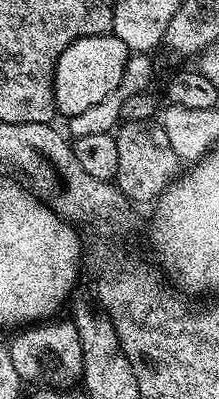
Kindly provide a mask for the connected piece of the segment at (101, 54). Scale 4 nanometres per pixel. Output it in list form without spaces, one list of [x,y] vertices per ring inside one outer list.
[[[111,33],[83,37],[70,43],[70,47],[62,51],[56,64],[54,99],[57,114],[70,118],[82,115],[82,111],[90,111],[94,103],[102,103],[102,99],[106,99],[106,95],[110,95],[110,91],[114,91],[114,87],[122,83],[122,75],[126,71],[129,56],[130,51],[126,43],[122,43],[122,39],[113,37]]]

